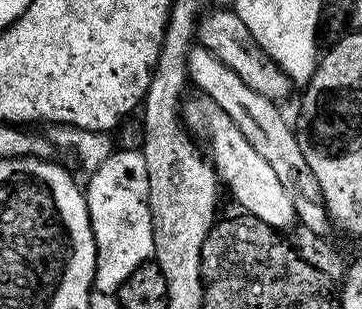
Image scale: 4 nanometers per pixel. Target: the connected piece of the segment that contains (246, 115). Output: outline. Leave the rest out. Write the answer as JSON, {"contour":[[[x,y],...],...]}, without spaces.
{"contour":[[[194,47],[189,53],[189,78],[192,84],[198,85],[200,92],[219,106],[227,115],[231,115],[231,123],[243,131],[247,143],[271,163],[275,175],[279,175],[279,183],[290,195],[293,196],[293,210],[298,222],[306,225],[311,231],[328,234],[331,229],[331,218],[325,210],[323,191],[319,191],[319,179],[311,173],[311,167],[307,165],[307,159],[303,157],[303,151],[299,151],[297,135],[292,124],[285,122],[281,114],[282,106],[278,102],[267,99],[267,95],[259,95],[259,91],[243,83],[227,63],[223,63],[206,49]]]}

